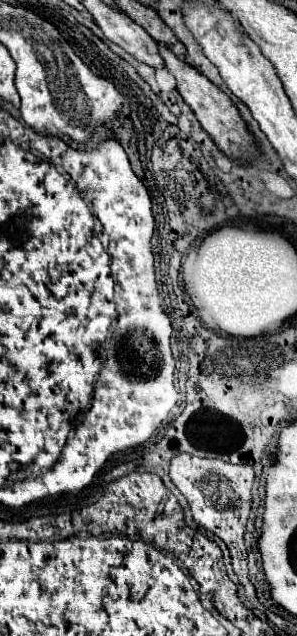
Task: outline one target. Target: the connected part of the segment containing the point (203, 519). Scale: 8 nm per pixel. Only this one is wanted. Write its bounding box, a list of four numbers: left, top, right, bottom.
[170,454,254,584]

